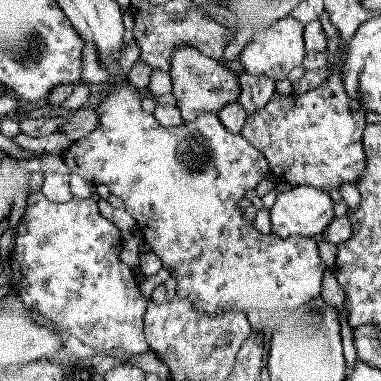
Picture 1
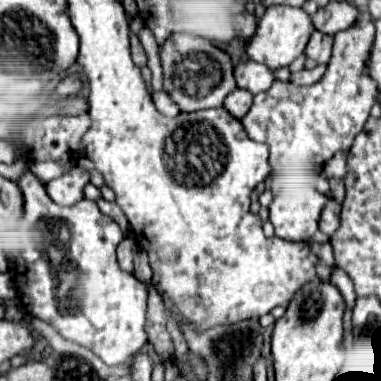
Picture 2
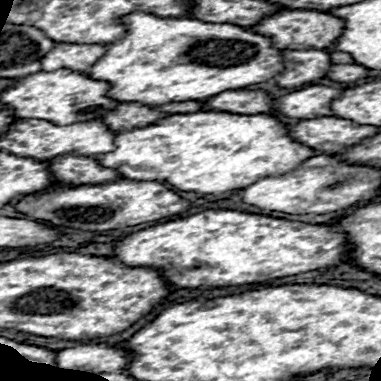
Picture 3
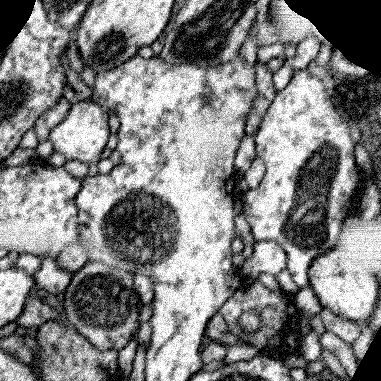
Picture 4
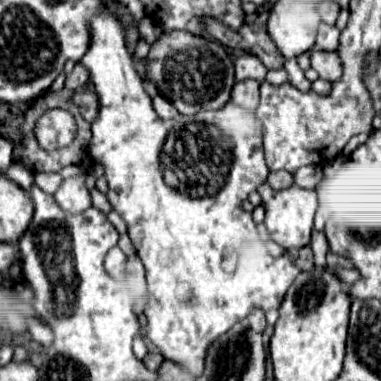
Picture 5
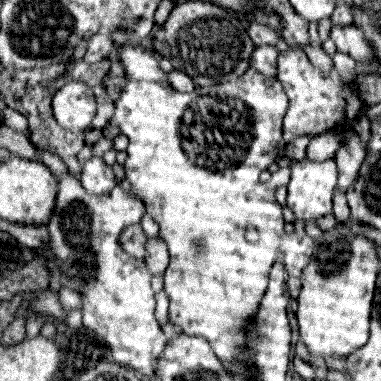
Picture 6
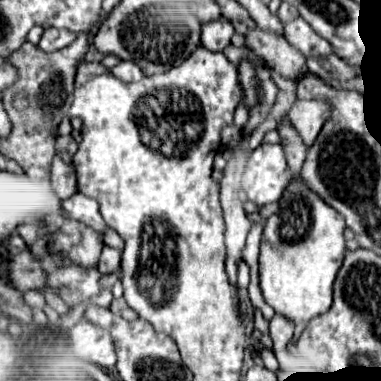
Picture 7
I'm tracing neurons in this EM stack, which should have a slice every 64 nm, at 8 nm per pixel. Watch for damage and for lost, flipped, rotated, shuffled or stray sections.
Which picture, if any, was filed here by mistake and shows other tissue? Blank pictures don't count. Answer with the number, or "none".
3

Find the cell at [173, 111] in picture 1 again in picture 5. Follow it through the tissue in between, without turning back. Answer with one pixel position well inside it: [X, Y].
[165, 110]

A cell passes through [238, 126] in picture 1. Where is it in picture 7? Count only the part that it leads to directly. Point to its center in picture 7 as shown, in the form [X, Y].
[216, 36]

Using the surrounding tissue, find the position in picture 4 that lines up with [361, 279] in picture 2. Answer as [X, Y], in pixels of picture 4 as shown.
[56, 39]

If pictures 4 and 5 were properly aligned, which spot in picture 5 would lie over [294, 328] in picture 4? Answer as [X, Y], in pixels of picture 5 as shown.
[14, 142]

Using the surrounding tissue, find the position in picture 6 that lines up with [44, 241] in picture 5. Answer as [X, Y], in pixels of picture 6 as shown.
[67, 219]

